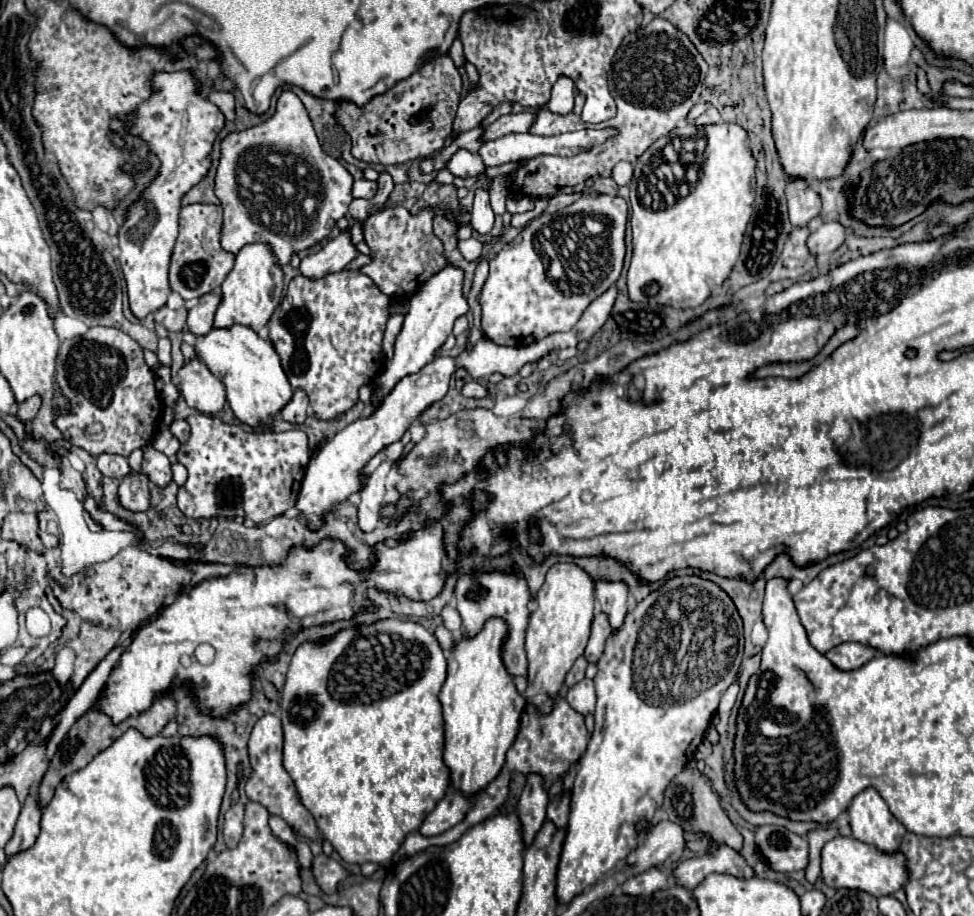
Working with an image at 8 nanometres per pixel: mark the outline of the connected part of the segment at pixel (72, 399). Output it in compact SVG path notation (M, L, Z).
M90 327L82 337L62 341L58 349L54 385L60 389L62 397L70 403L70 407L68 409L54 407L56 411L54 423L60 429L62 437L70 441L70 445L82 447L90 455L116 453L128 457L134 449L146 447L152 441L156 427L160 425L162 403L158 399L154 379L156 377L152 369L144 363L142 347L132 337L114 327Z

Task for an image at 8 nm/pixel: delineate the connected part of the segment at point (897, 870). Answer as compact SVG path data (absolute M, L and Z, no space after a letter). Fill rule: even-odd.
M834 837L822 847L822 879L832 889L860 889L874 897L892 895L894 891L902 889L908 873L906 873L906 859L898 853L882 853L872 845L860 843L854 837Z

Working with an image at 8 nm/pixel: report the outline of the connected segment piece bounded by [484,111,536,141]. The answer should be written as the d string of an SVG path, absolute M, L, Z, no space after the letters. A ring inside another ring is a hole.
M524 111L524 113L508 113L502 115L498 121L494 121L492 125L486 127L484 133L484 141L492 141L498 139L502 135L510 135L510 133L524 133L530 131L530 127L536 121L536 111Z

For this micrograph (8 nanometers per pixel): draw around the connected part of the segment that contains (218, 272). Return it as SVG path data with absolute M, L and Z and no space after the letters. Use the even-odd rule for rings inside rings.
M192 203L182 207L180 211L180 235L176 239L174 251L172 251L172 261L170 261L170 289L180 293L184 299L192 297L202 297L204 293L214 291L216 287L222 285L224 277L234 265L234 253L224 251L220 245L220 235L222 235L222 207L220 205L210 205L210 203Z

